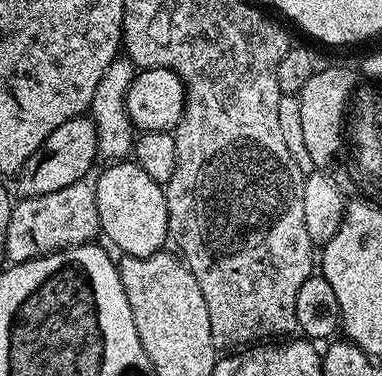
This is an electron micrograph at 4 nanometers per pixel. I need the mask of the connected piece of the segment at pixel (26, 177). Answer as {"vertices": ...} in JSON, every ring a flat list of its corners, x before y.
{"vertices":[[75,116,70,122,62,122,50,138,38,151,20,167,16,180,17,197,41,196,54,194,54,190,62,190,66,186,74,186,74,182,85,179,92,168,92,163,97,163,96,154,96,127,87,116]]}

